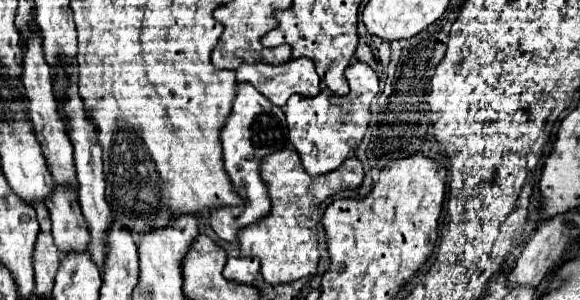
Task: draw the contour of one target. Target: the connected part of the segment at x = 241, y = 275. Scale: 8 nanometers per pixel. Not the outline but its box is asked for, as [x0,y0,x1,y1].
[223,256,261,284]

